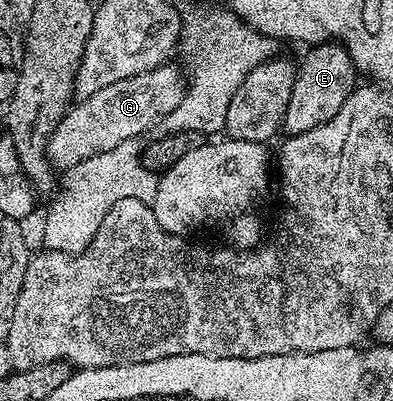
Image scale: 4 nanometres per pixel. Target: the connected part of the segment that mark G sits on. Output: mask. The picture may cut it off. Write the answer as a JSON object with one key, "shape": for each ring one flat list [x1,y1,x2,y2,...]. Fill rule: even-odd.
{"shape":[[165,62,150,70,146,74,134,74,134,78,122,78,122,82,113,82,98,94,77,99,64,113,58,122,55,132,48,140,48,161,57,170,67,170,78,166,78,162,86,162,86,158,94,158,94,154,102,154,114,150,114,146,122,146,122,142,143,137,143,132,151,130,155,124,159,125,182,102,186,87,186,76,172,65]]}

